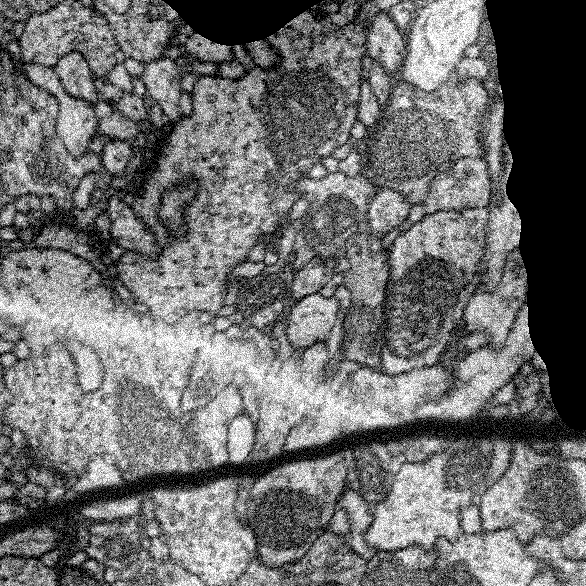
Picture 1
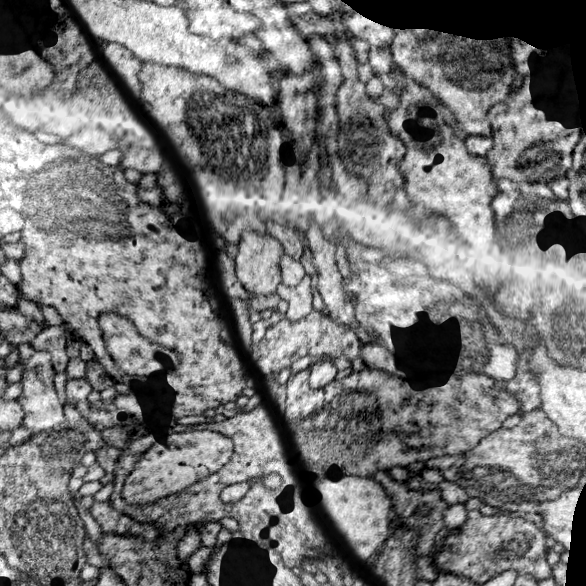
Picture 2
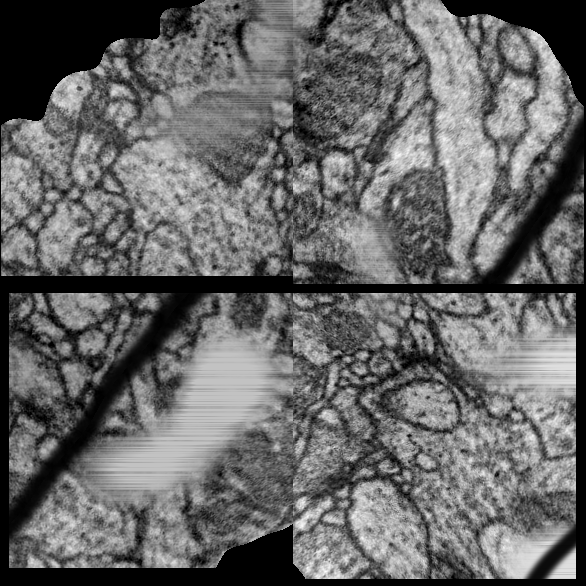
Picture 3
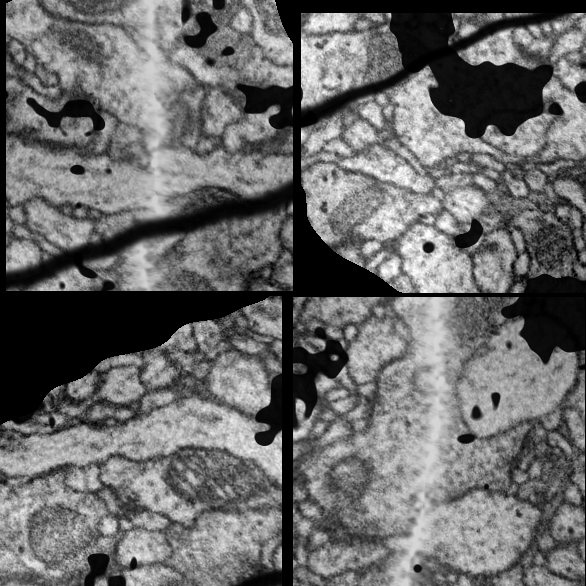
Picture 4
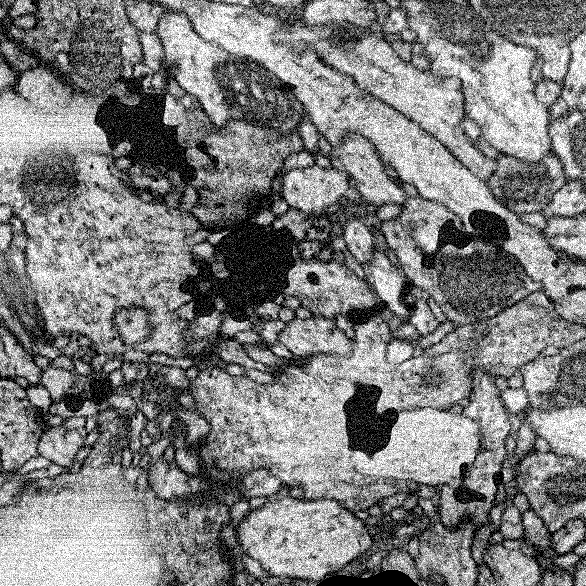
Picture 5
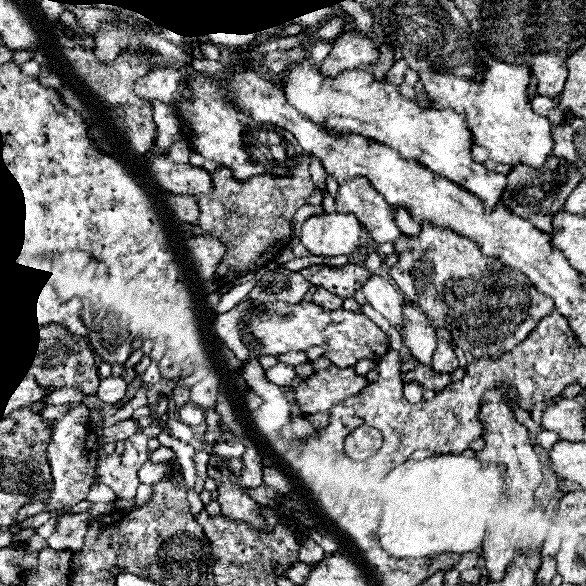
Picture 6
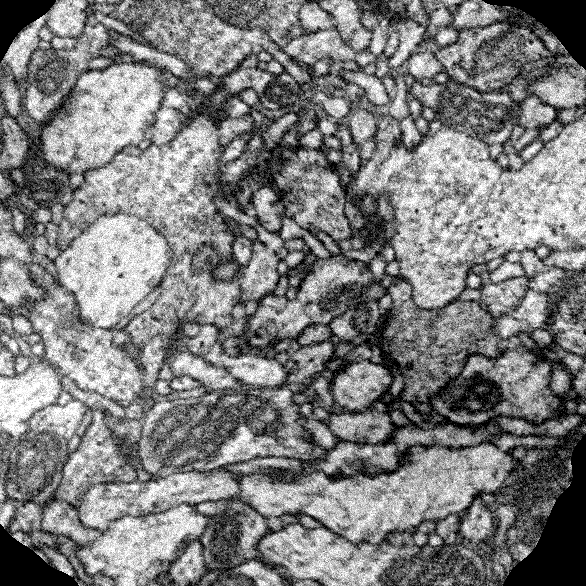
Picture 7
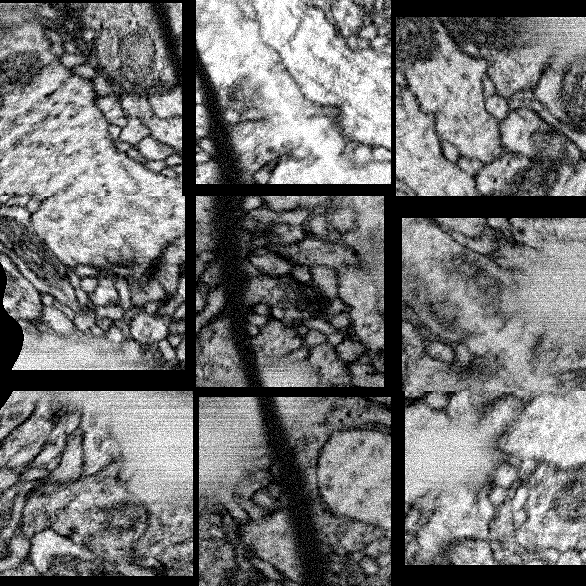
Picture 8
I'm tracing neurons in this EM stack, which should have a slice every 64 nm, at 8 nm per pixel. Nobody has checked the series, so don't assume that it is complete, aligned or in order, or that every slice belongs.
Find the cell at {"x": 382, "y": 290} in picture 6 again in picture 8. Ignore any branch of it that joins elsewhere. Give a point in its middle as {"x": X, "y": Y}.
{"x": 357, "y": 291}

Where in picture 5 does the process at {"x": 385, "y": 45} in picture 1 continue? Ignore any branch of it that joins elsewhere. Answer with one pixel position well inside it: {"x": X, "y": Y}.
{"x": 43, "y": 89}

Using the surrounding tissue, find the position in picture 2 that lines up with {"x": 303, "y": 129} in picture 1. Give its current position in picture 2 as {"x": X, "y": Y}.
{"x": 89, "y": 206}

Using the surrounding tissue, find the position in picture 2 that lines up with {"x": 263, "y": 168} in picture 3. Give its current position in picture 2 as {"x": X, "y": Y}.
{"x": 132, "y": 196}

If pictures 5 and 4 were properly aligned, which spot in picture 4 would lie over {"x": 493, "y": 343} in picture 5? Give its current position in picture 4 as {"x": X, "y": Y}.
{"x": 233, "y": 234}

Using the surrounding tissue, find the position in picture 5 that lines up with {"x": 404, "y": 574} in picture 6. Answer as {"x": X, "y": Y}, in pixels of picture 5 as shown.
{"x": 374, "y": 491}

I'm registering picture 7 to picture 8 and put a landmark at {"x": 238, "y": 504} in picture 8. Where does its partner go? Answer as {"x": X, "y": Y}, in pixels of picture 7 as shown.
{"x": 197, "y": 80}

